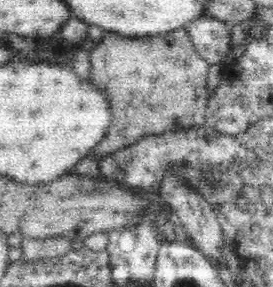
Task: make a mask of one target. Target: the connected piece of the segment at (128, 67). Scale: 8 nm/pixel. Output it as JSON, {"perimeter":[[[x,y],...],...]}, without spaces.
{"perimeter":[[[184,27],[167,33],[132,38],[105,32],[99,42],[91,44],[89,53],[90,81],[95,88],[106,94],[111,108],[111,123],[106,136],[94,148],[95,158],[104,158],[144,136],[206,125],[206,104],[210,98],[206,84],[212,65],[197,54]]]}

